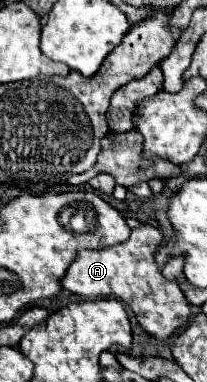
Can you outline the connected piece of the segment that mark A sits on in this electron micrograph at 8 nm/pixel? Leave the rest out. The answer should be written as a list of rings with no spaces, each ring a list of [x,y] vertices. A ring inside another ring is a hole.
[[[142,224],[134,228],[130,232],[130,238],[122,244],[100,250],[80,248],[76,260],[60,280],[60,286],[88,300],[120,300],[122,304],[128,304],[136,314],[138,324],[148,334],[152,334],[156,340],[166,340],[172,336],[172,332],[188,324],[190,304],[184,300],[184,294],[176,282],[164,278],[160,268],[156,268],[154,248],[158,248],[160,242],[162,234],[158,228]]]

